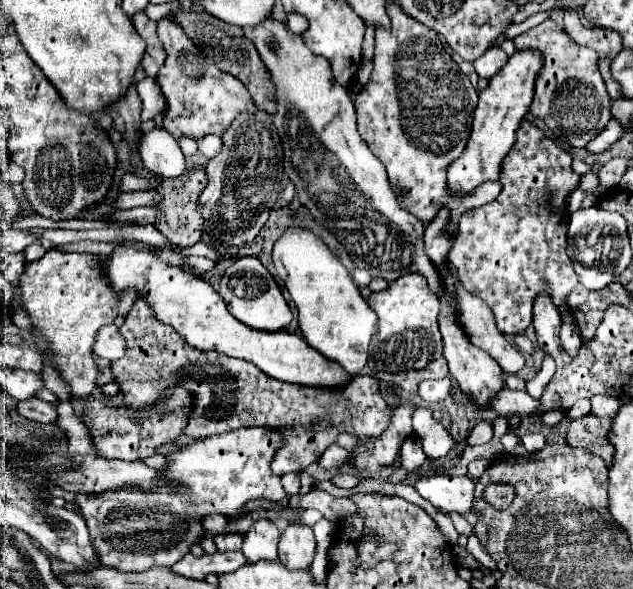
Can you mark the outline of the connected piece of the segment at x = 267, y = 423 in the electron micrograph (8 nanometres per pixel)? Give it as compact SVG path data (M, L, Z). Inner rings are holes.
M138 299L124 325L118 329L126 341L124 357L110 363L112 381L124 395L124 407L148 411L162 401L168 387L184 387L190 391L192 407L184 433L192 439L202 439L216 431L216 423L238 419L246 425L268 427L278 431L286 445L274 455L272 471L276 475L302 473L310 463L326 451L340 433L378 435L390 421L378 381L370 375L356 375L342 387L304 387L284 383L258 371L252 363L226 357L216 351L200 351L190 347L172 327L158 323L150 315L150 307ZM144 329L144 337L140 331Z

